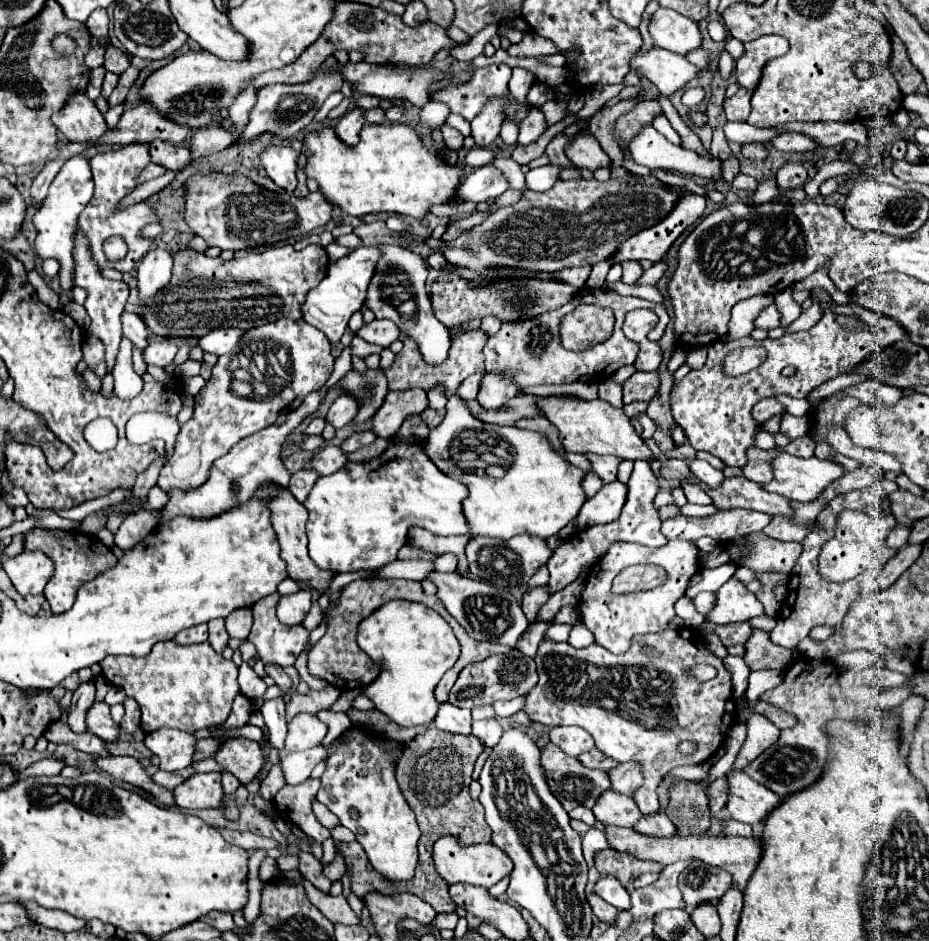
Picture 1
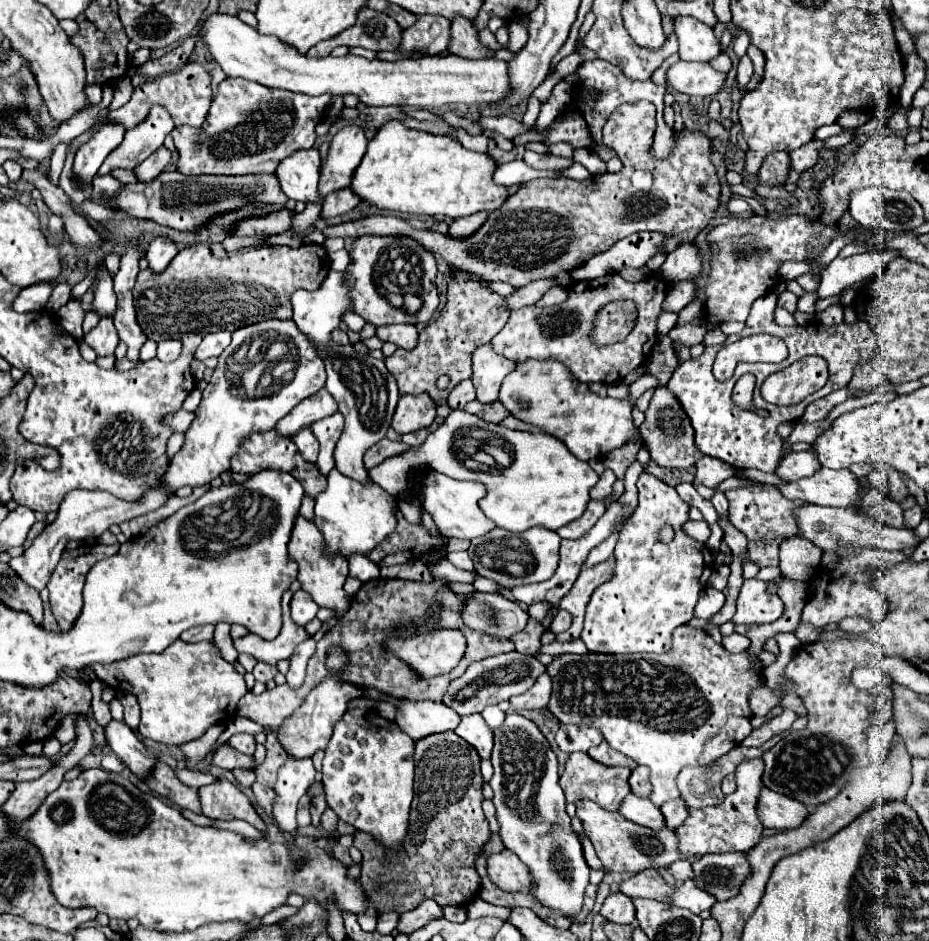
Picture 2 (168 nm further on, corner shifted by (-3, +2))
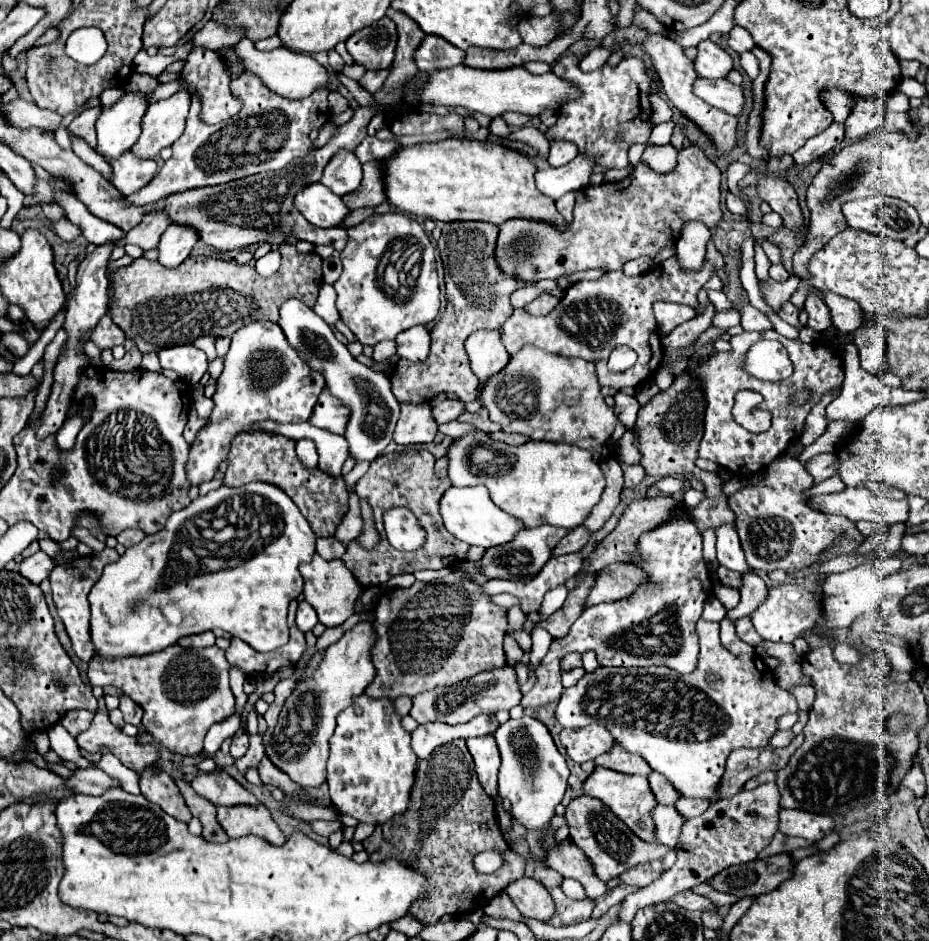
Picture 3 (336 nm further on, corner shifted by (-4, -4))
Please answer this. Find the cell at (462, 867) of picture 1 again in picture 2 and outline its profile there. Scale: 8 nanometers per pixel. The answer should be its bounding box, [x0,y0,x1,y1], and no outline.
[487,849,531,891]

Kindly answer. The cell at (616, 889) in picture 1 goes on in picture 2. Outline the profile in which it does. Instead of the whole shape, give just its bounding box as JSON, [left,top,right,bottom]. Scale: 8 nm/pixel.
[599,893,635,923]

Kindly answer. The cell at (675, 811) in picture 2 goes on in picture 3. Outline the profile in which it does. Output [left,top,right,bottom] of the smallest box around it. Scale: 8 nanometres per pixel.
[676,797,710,819]

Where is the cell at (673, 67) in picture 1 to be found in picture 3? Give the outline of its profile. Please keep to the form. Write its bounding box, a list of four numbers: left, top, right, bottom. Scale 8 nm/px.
[696,79,746,115]

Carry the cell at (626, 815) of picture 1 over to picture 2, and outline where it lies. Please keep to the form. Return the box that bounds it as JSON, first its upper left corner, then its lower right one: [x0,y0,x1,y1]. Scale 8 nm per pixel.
[617,795,663,829]

